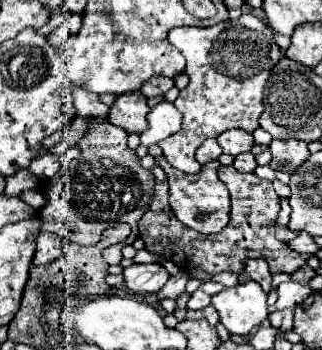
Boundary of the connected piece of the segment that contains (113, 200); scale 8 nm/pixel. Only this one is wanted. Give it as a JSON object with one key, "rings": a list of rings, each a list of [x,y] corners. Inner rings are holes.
{"rings":[[[109,121],[93,123],[91,131],[77,143],[77,147],[81,149],[81,157],[63,165],[53,179],[43,183],[47,205],[37,213],[43,221],[41,231],[55,233],[79,245],[95,245],[105,229],[125,221],[131,225],[131,235],[125,241],[103,249],[103,259],[109,265],[121,263],[121,249],[139,237],[137,223],[153,199],[153,173],[145,171],[135,151],[127,147],[127,133]]]}

